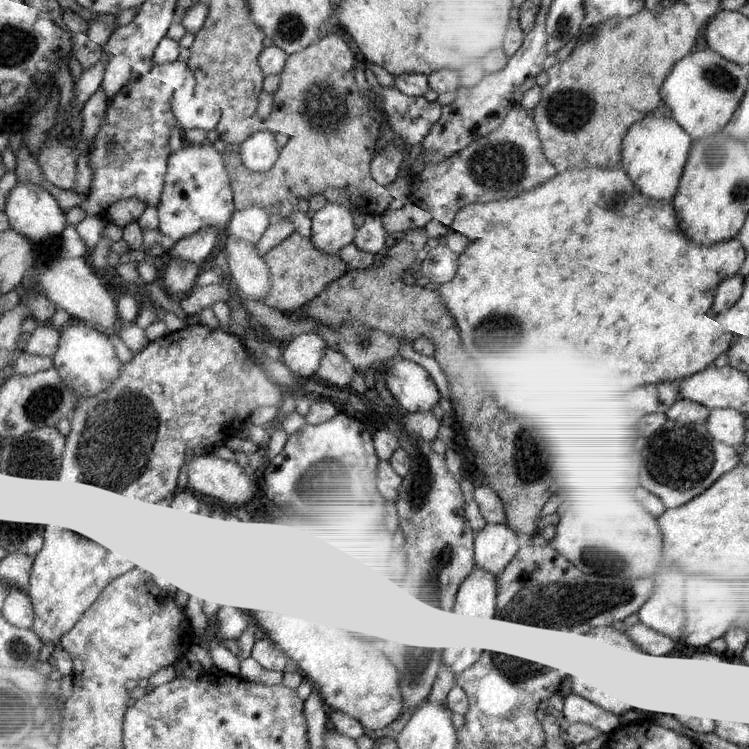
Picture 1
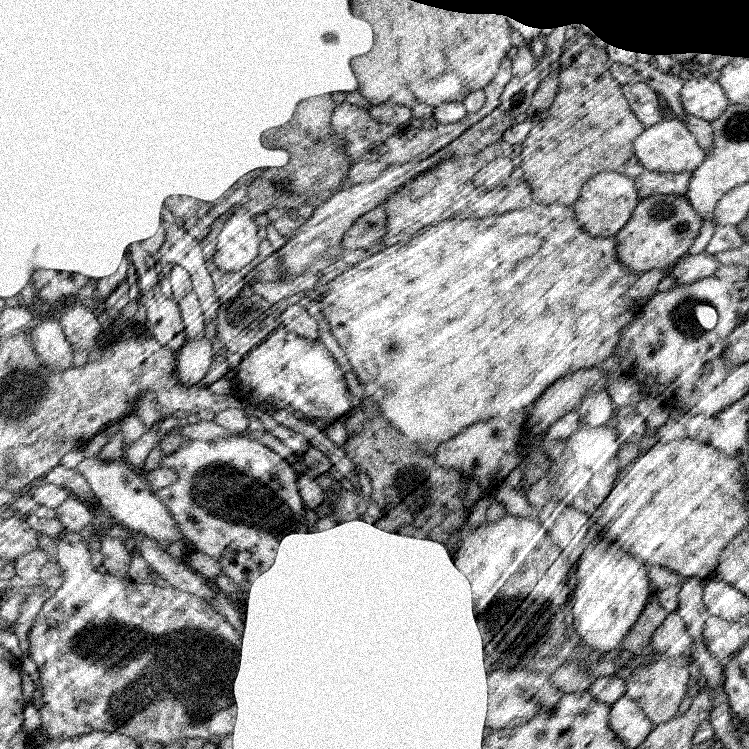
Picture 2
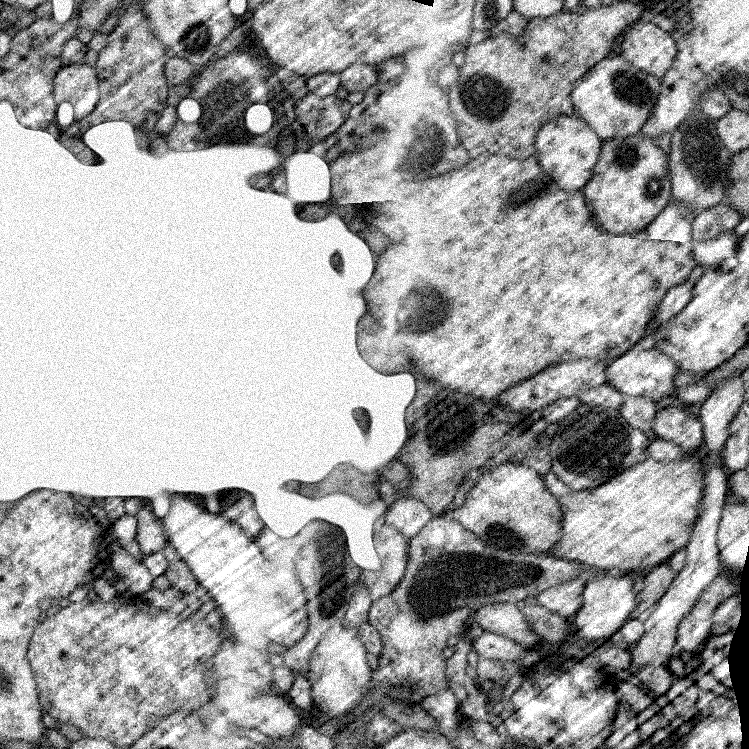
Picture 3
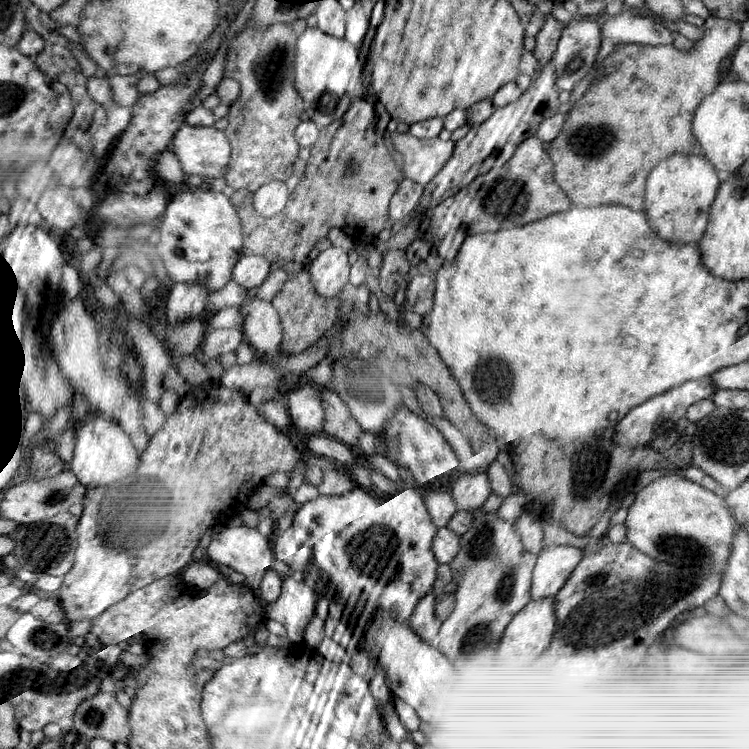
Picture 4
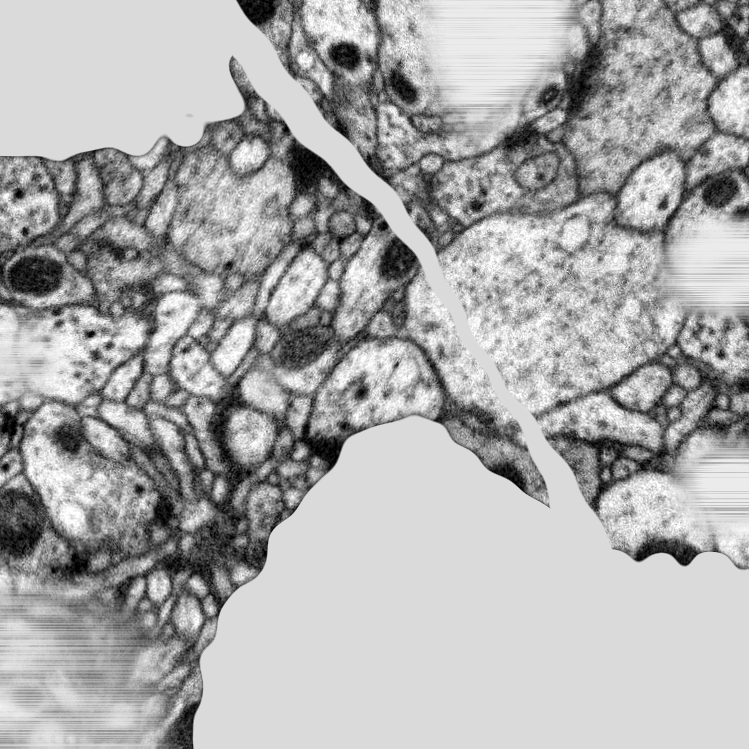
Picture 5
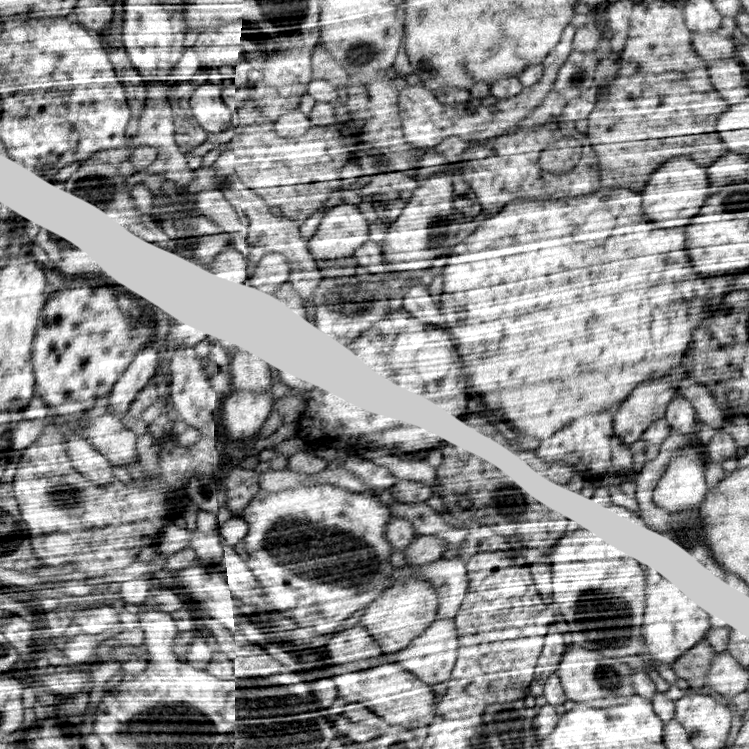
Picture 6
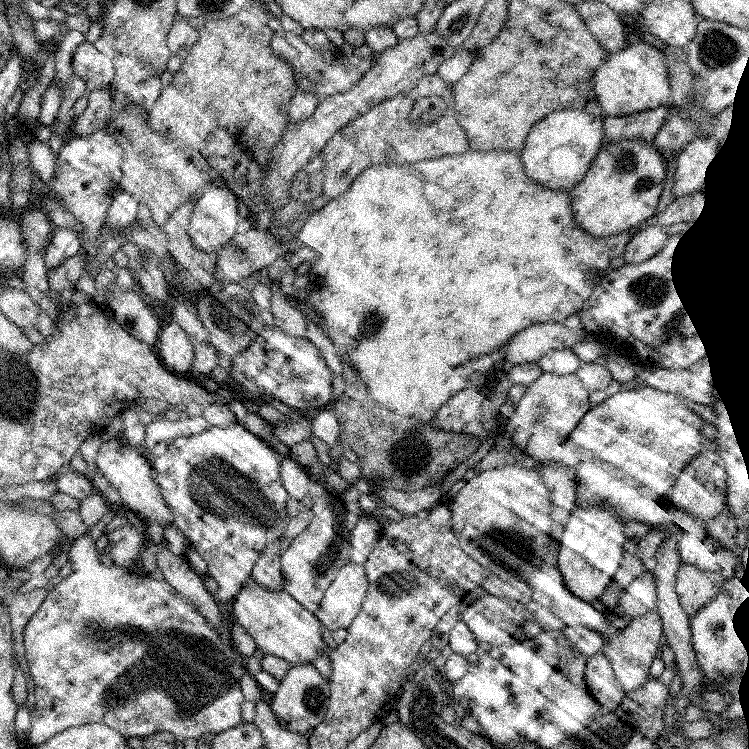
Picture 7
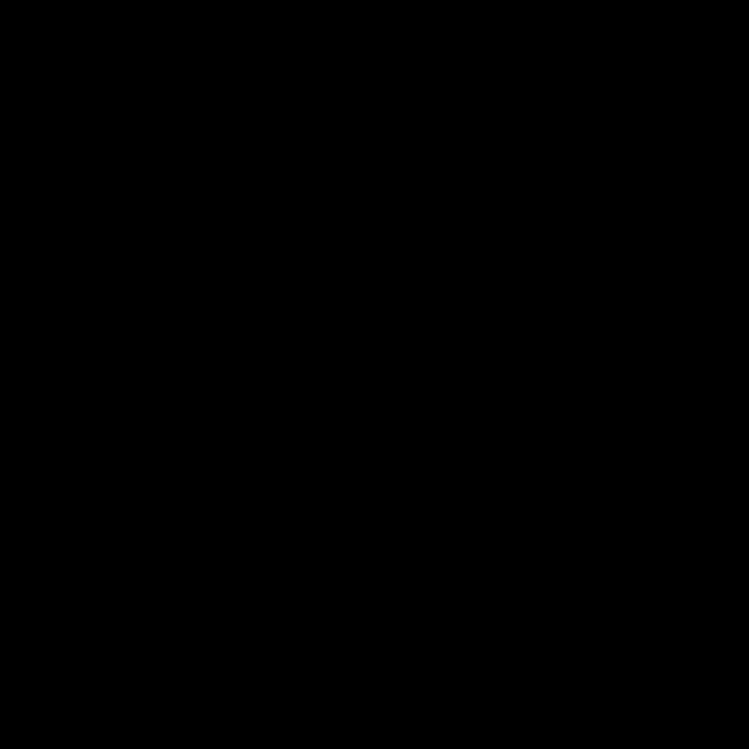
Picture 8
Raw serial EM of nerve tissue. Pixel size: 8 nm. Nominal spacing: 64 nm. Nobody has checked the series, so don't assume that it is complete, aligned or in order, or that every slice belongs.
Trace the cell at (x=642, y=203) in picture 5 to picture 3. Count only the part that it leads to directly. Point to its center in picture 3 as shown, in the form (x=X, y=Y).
(x=568, y=148)

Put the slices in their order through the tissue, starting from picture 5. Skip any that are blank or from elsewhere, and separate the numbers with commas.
5, 6, 2, 7, 4, 1, 3

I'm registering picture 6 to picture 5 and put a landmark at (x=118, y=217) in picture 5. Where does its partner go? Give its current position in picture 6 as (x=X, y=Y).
(x=181, y=158)

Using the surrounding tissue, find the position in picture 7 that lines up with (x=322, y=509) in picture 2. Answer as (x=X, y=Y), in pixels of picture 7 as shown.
(x=310, y=498)

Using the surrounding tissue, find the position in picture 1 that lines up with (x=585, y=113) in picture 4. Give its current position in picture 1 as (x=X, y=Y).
(x=567, y=82)

